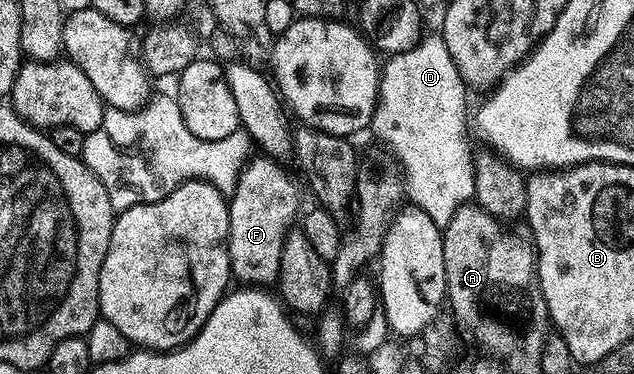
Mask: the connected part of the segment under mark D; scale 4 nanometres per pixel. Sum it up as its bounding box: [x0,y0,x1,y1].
[370,33,475,227]

